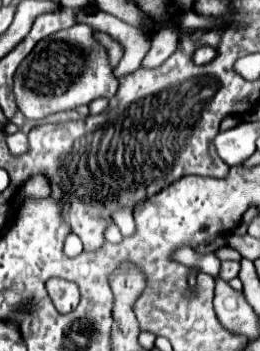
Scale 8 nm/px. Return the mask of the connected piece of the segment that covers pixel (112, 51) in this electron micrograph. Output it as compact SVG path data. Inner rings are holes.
M99 33L99 41L101 41L101 45L105 45L105 47L107 47L109 57L111 57L111 67L115 67L115 65L119 63L121 55L123 55L123 47L121 47L115 39L111 39L111 37L103 35L103 33Z

